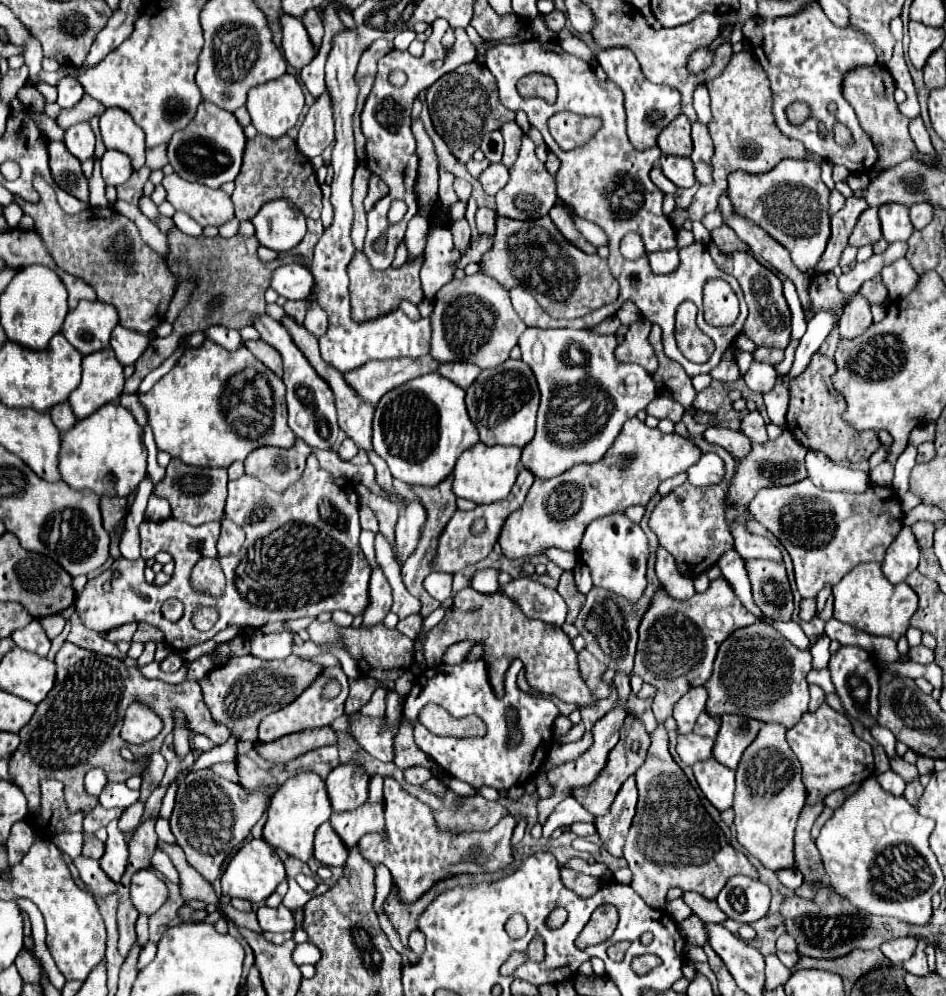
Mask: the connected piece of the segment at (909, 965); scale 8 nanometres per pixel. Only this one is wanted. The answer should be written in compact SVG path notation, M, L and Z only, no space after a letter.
M919 937L919 945L913 953L913 957L909 961L903 963L903 967L907 969L907 973L913 973L913 975L923 975L923 973L929 973L929 967L927 967L927 957L925 957L925 947L929 945L927 937Z

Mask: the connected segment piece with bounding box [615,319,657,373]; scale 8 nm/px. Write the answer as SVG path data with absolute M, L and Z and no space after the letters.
M639 319L637 323L633 323L623 339L623 343L619 343L615 347L615 359L617 361L629 361L629 363L639 363L643 365L649 373L653 373L657 369L657 359L653 361L653 349L647 341L651 323L647 319Z

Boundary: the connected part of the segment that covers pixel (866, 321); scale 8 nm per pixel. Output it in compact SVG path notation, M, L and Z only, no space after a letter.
M857 295L849 305L847 309L843 311L841 319L839 319L839 325L837 325L837 331L843 339L855 339L859 337L861 333L865 333L869 327L871 327L871 311L869 311L869 303L865 301L865 297Z

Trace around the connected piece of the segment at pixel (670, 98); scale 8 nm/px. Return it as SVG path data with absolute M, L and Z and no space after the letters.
M611 49L611 51L601 51L597 55L599 65L607 73L607 79L617 83L625 95L625 109L627 109L627 135L629 141L633 143L635 149L645 151L655 147L657 135L681 113L679 109L679 91L669 87L669 85L655 85L651 83L641 67L637 57L629 49Z

